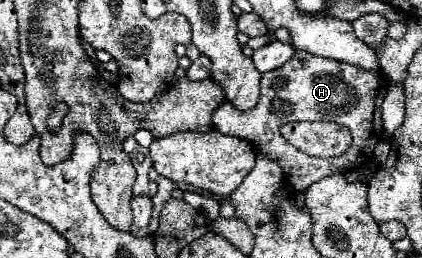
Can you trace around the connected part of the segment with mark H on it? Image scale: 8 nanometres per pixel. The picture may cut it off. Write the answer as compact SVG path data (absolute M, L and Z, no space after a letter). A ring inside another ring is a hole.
M297 51L287 65L273 69L261 75L261 95L253 109L239 111L229 101L223 101L213 109L213 125L221 133L237 135L255 145L255 149L279 163L285 179L295 191L305 191L309 185L321 177L333 173L345 173L359 165L371 161L373 147L381 139L381 103L385 97L385 81L379 75L371 75L355 65L343 65L341 61L331 61L315 57L307 51ZM289 121L335 121L351 131L353 143L347 153L339 157L319 159L307 153L301 153L289 145L279 129Z

